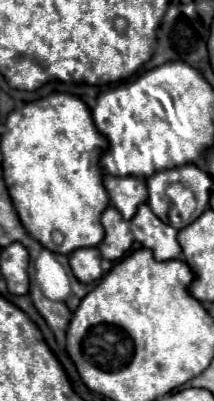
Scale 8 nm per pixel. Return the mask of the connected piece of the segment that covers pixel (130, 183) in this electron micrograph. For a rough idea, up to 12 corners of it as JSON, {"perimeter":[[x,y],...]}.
{"perimeter":[[104,175],[112,205],[126,221],[148,199],[138,177]]}

